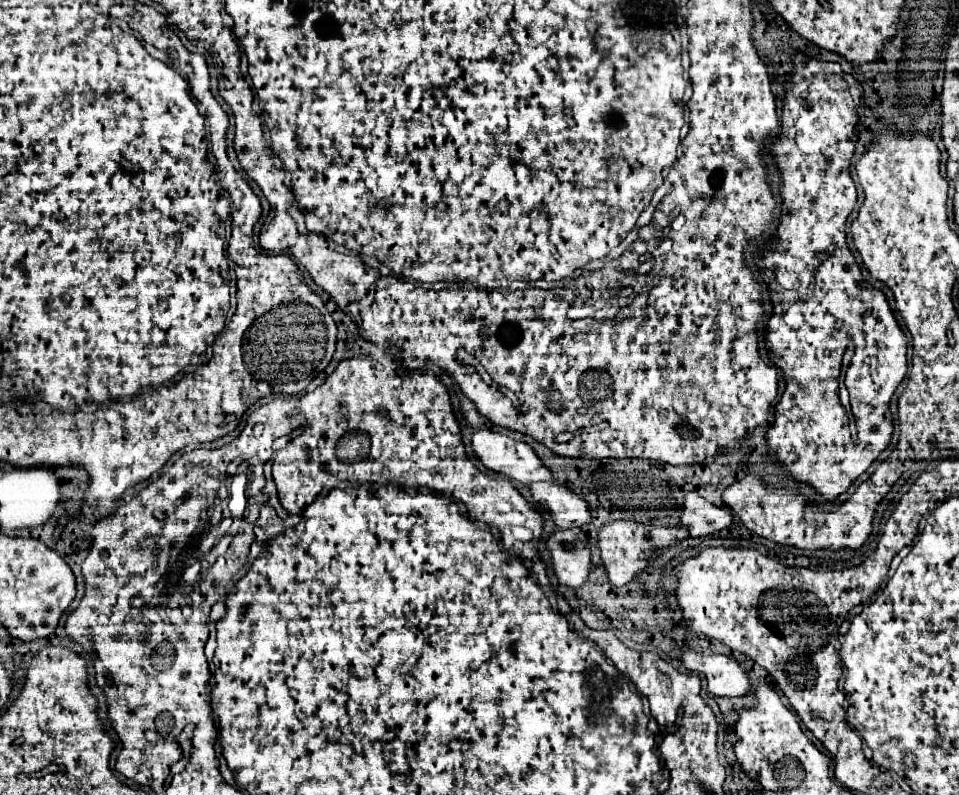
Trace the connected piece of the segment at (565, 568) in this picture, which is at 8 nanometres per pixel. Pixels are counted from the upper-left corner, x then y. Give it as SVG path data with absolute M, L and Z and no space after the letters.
M581 529L557 531L547 547L553 557L553 567L559 583L569 587L581 587L591 569L591 549L589 539Z

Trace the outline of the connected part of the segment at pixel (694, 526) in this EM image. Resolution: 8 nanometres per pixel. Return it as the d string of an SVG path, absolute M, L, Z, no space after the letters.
M687 493L685 507L681 515L681 525L689 531L691 537L709 537L717 531L731 527L733 519L727 509L715 507L705 501L699 493Z

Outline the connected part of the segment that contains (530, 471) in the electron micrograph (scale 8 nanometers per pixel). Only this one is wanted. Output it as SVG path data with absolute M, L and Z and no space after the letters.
M479 429L473 433L473 451L477 453L477 457L483 461L483 465L495 473L501 473L509 479L521 481L525 485L531 485L535 481L549 481L555 483L551 471L543 465L543 461L535 455L535 451L523 443L523 441L515 441L503 433L495 433L489 429Z

